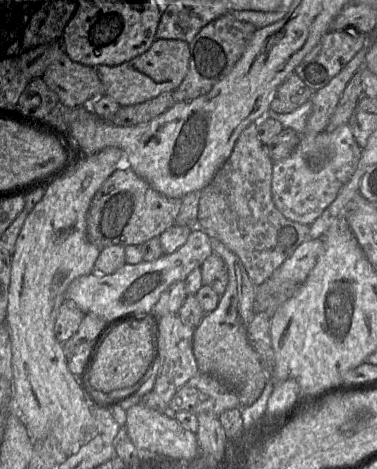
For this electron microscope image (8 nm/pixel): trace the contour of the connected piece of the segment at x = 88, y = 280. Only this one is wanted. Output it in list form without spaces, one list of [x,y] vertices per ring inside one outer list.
[[[194,228],[186,243],[171,254],[164,254],[153,262],[124,264],[113,274],[88,274],[71,282],[65,293],[66,300],[73,301],[85,314],[94,314],[106,322],[129,316],[151,317],[161,294],[173,283],[185,281],[192,270],[201,267],[212,250],[209,236],[200,228]]]

